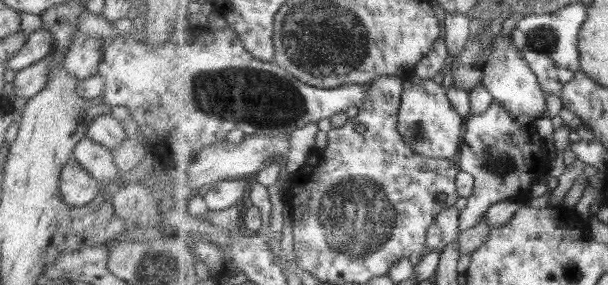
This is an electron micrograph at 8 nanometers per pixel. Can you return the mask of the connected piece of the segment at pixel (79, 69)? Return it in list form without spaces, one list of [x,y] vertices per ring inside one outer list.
[[[78,36],[63,54],[63,68],[78,81],[89,78],[98,72],[101,49],[101,39]]]

